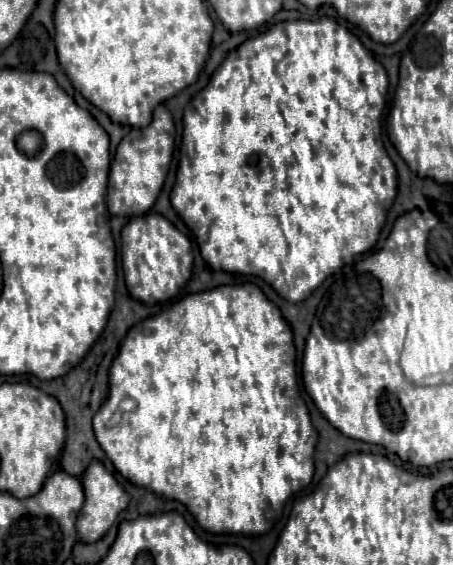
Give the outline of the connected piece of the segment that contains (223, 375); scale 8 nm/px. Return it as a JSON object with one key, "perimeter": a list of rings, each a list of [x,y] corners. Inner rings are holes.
{"perimeter":[[[241,284],[241,286],[219,286],[215,290],[199,292],[199,294],[189,294],[183,300],[179,300],[173,308],[163,310],[157,316],[145,318],[139,324],[135,324],[117,354],[117,358],[111,364],[111,376],[109,376],[109,398],[105,404],[99,408],[99,412],[93,418],[93,430],[97,436],[97,442],[105,450],[107,458],[113,462],[113,466],[119,470],[119,474],[127,480],[131,480],[137,486],[143,486],[159,496],[179,500],[181,504],[187,506],[187,510],[193,514],[197,524],[211,532],[211,534],[245,534],[245,536],[257,536],[265,534],[269,530],[265,512],[267,510],[281,510],[287,498],[293,492],[299,492],[301,488],[309,486],[313,480],[313,450],[317,444],[317,432],[309,420],[309,414],[303,406],[299,406],[297,400],[297,378],[295,378],[295,368],[287,360],[289,350],[293,352],[293,334],[289,324],[283,320],[281,312],[267,302],[263,292],[255,284]],[[118,408],[118,417],[121,418],[119,424],[113,428],[107,428],[107,424],[113,418],[113,412]]]}

